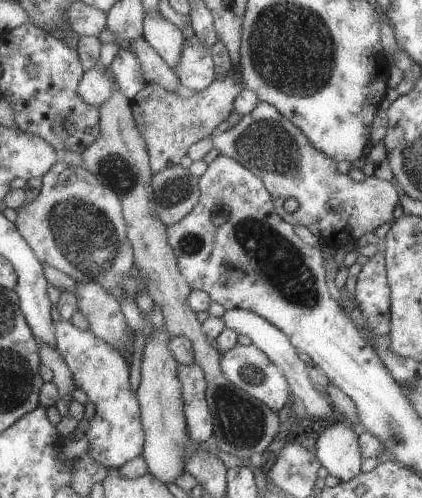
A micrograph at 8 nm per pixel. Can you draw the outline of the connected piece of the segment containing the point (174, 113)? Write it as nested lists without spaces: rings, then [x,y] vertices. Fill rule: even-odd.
[[[235,65],[235,69],[226,78],[218,78],[205,92],[200,92],[189,99],[169,91],[160,83],[148,83],[135,98],[133,111],[138,128],[148,143],[151,165],[155,173],[180,165],[180,161],[188,156],[188,149],[192,145],[196,145],[204,138],[212,138],[218,127],[230,119],[230,115],[235,113],[237,98],[242,96],[242,91],[246,88],[241,76],[241,65]]]

